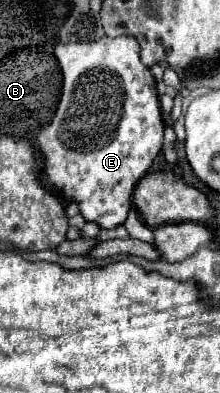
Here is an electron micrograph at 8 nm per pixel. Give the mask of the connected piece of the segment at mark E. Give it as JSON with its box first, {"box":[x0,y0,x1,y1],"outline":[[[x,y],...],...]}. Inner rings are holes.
{"box":[35,36,165,228],"outline":[[[103,36],[97,42],[85,42],[85,44],[57,44],[55,50],[53,50],[53,54],[57,58],[57,62],[55,62],[57,64],[57,68],[55,68],[55,82],[51,84],[51,90],[53,90],[53,106],[49,110],[45,110],[45,114],[41,118],[41,134],[35,140],[37,142],[37,148],[41,152],[41,158],[43,158],[43,168],[41,168],[43,180],[51,188],[55,188],[57,192],[61,192],[65,198],[77,202],[79,208],[81,208],[81,214],[85,216],[85,220],[97,222],[101,228],[115,228],[115,226],[119,226],[119,224],[125,222],[127,212],[129,212],[129,208],[133,204],[131,202],[133,192],[135,192],[137,184],[141,182],[141,178],[149,172],[155,156],[161,150],[165,124],[163,124],[163,118],[161,118],[159,98],[155,96],[155,80],[153,80],[153,76],[149,76],[149,68],[143,66],[141,60],[139,60],[139,44],[135,42],[135,38],[129,38],[129,36],[117,36],[117,38]]]}

